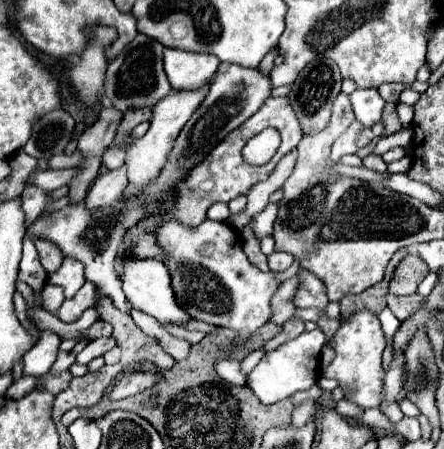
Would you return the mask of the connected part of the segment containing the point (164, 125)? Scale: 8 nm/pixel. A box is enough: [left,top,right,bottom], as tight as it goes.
[121,89,207,199]

